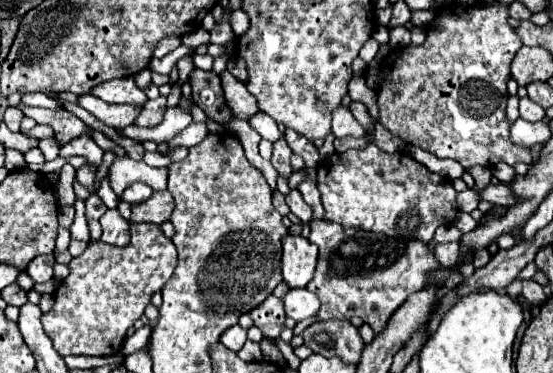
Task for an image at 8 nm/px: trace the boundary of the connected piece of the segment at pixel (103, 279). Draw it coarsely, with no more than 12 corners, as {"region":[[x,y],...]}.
{"region":[[91,242],[41,316],[61,356],[115,356],[177,250]]}

